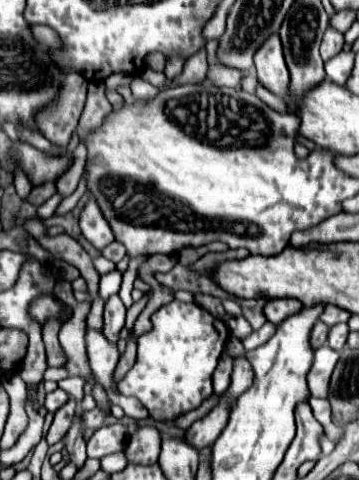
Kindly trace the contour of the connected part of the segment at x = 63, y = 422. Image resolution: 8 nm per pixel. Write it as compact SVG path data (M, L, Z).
M69 399L69 401L55 413L53 425L51 425L51 429L49 429L47 437L45 437L49 445L61 441L61 437L67 433L67 429L71 427L71 423L73 423L73 419L75 419L75 407L77 407L75 399Z

